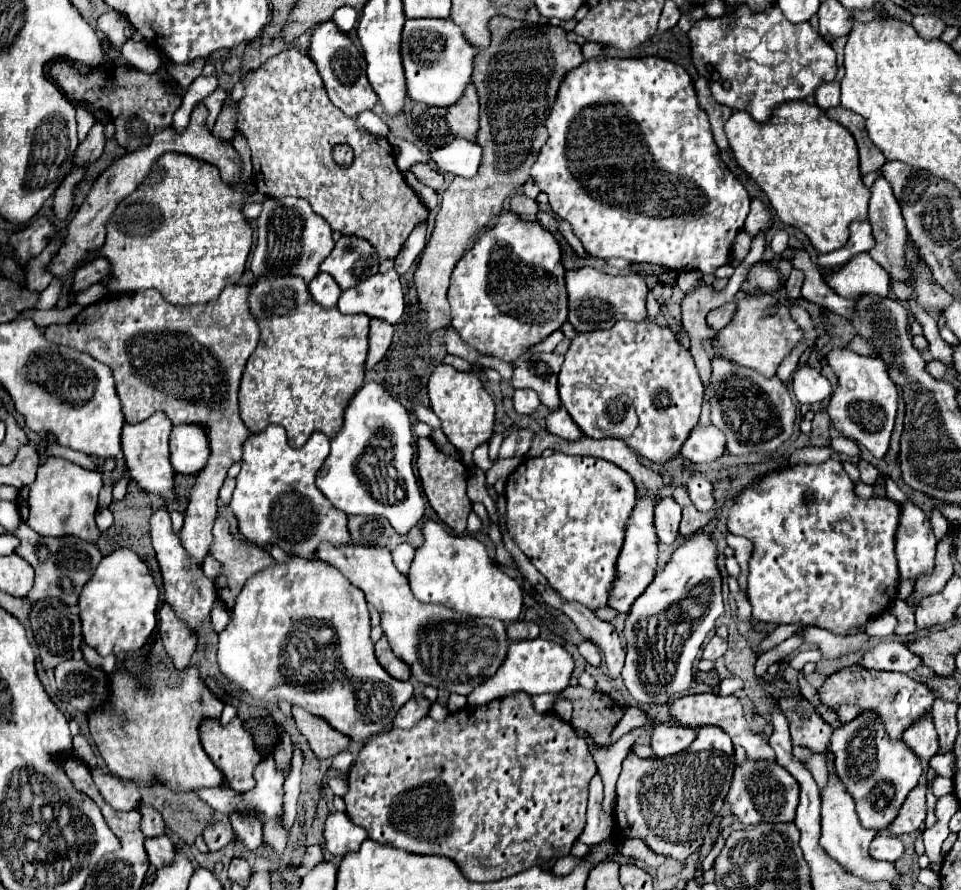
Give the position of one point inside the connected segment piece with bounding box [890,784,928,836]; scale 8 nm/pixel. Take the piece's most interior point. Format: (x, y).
(912, 814)

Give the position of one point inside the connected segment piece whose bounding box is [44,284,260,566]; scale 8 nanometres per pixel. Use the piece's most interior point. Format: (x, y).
(187, 361)

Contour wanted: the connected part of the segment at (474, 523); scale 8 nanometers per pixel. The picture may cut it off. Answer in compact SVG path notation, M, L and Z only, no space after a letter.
M418 438L418 472L420 472L420 482L424 488L424 494L428 496L430 506L438 514L438 518L448 524L454 532L462 534L466 530L466 518L468 518L468 532L478 532L482 528L482 520L476 516L476 512L470 514L472 502L466 496L466 466L446 454L442 454L432 438Z

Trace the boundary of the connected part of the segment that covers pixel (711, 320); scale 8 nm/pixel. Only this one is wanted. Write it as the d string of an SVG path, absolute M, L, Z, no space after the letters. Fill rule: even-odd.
M728 302L726 306L720 306L720 308L710 310L710 314L706 316L706 322L708 322L708 326L712 330L718 332L718 330L722 330L734 318L734 314L736 314L736 304L734 302Z

